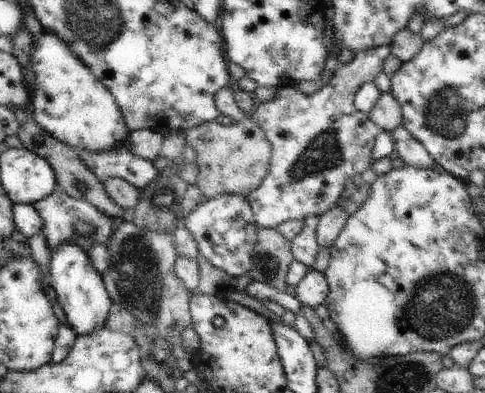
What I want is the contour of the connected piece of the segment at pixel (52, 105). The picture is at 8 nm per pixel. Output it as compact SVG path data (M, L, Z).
M42 30L39 40L34 42L35 48L31 61L35 70L35 88L31 104L36 124L78 152L111 152L119 145L124 145L131 130L127 127L124 115L112 93L95 77L95 74L90 72L85 64L82 64L82 61L71 51L65 40Z

